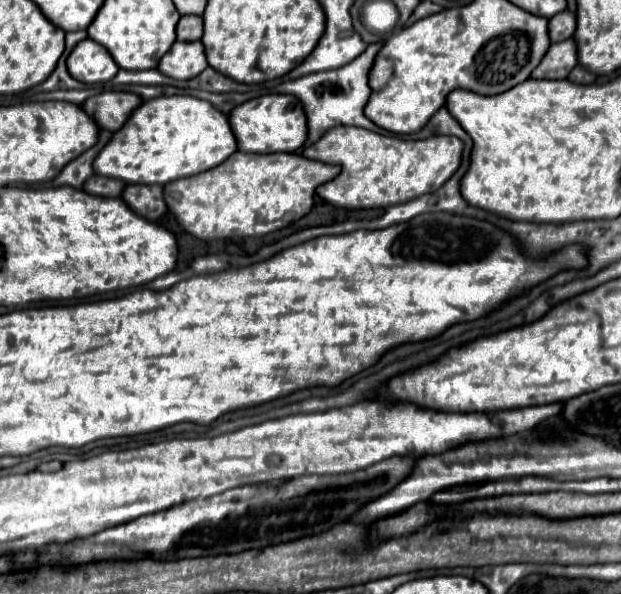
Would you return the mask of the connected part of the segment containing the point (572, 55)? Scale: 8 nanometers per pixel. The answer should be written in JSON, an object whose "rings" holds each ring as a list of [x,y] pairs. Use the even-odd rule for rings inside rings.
{"rings":[[[574,39],[552,43],[540,65],[534,69],[532,79],[566,79],[578,63],[578,49]]]}

